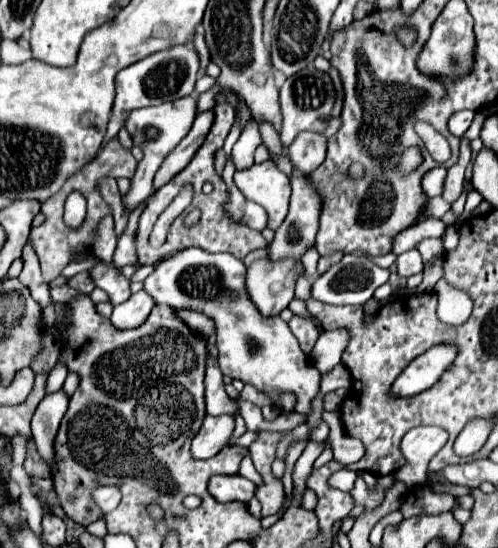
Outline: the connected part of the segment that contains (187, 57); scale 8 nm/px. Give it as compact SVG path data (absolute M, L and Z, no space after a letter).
M175 46L171 50L163 50L157 54L151 54L149 58L143 58L127 68L123 68L115 78L115 106L113 106L113 118L110 119L103 144L117 136L121 130L123 114L127 114L133 108L143 106L157 106L167 100L189 96L197 82L197 70L199 70L199 58L193 46Z

